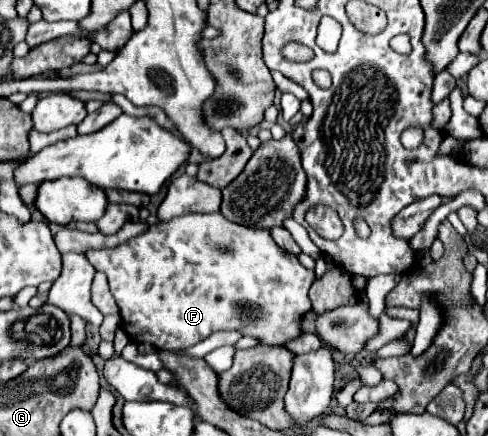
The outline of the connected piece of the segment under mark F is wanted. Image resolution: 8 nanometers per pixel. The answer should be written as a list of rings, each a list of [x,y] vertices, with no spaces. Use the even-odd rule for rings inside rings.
[[[220,212],[214,214],[186,214],[186,216],[178,216],[170,222],[156,222],[152,224],[146,232],[142,232],[142,236],[134,236],[134,240],[128,240],[126,244],[120,244],[116,248],[104,248],[104,250],[90,250],[86,252],[88,262],[104,272],[108,276],[110,282],[110,292],[116,298],[116,304],[120,308],[120,316],[122,316],[122,330],[126,332],[128,326],[128,338],[136,344],[152,344],[160,350],[184,350],[190,348],[194,344],[198,344],[200,340],[208,338],[212,332],[218,330],[238,330],[244,336],[252,336],[256,340],[260,340],[260,344],[270,344],[270,346],[286,346],[290,340],[296,340],[302,334],[302,318],[304,314],[310,310],[310,298],[308,298],[308,288],[314,282],[314,272],[306,270],[296,256],[280,250],[276,246],[276,242],[270,238],[270,232],[264,228],[246,228],[240,224],[234,224],[230,220],[226,220]],[[248,306],[250,314],[242,316],[242,308]]]

